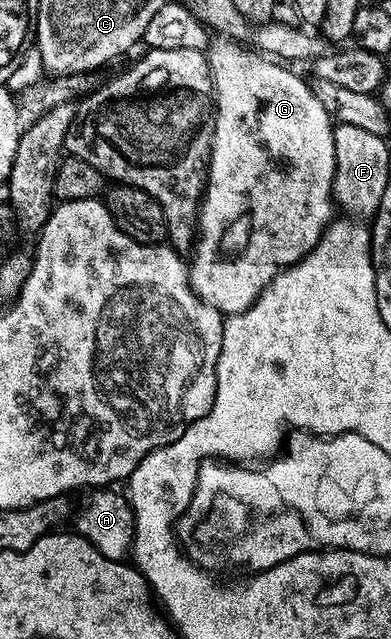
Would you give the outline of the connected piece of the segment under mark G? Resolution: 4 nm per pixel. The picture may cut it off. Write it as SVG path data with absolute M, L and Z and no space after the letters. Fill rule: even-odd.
M208 56L208 68L212 71L214 89L214 123L212 126L212 149L208 155L208 178L204 186L204 199L200 201L198 239L188 264L188 282L192 289L214 310L221 314L244 312L262 294L262 290L284 268L296 264L322 238L334 219L332 179L336 170L334 152L334 121L330 113L323 111L314 98L311 83L305 84L248 84L248 60L244 56Z

